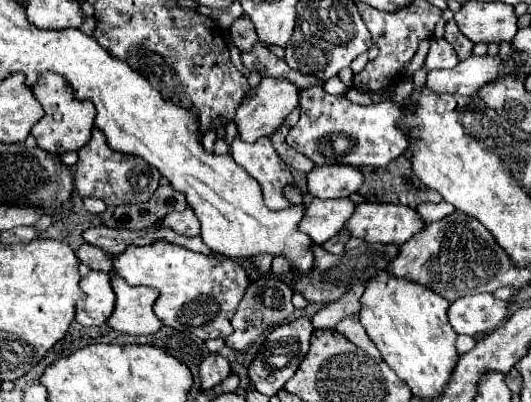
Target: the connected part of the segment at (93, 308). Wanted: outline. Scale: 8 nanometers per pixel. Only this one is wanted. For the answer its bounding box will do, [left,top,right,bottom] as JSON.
[75,271,115,327]

